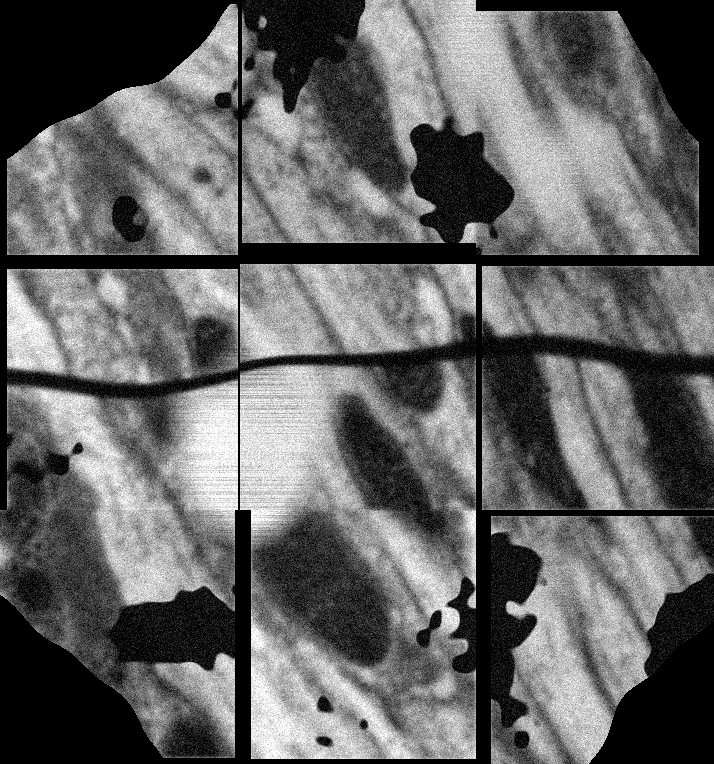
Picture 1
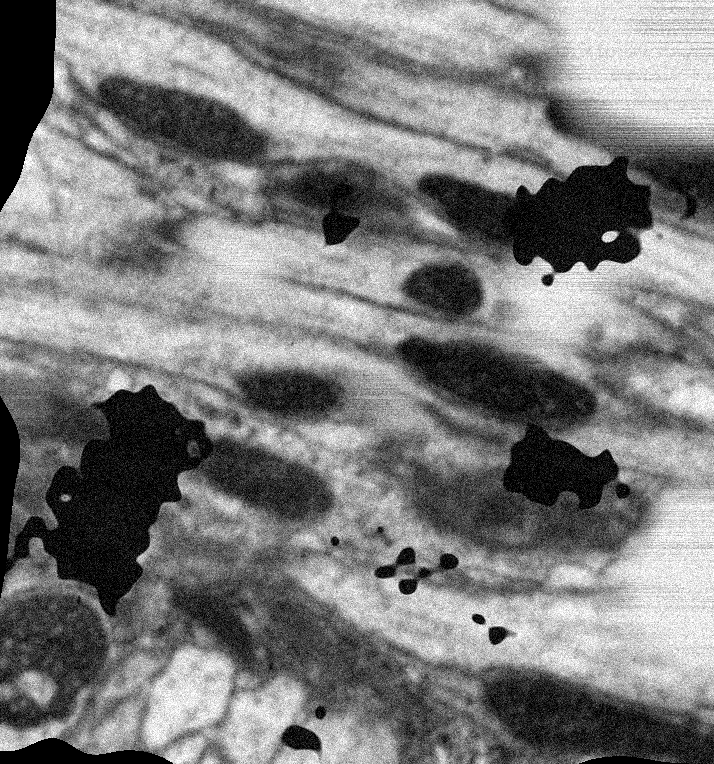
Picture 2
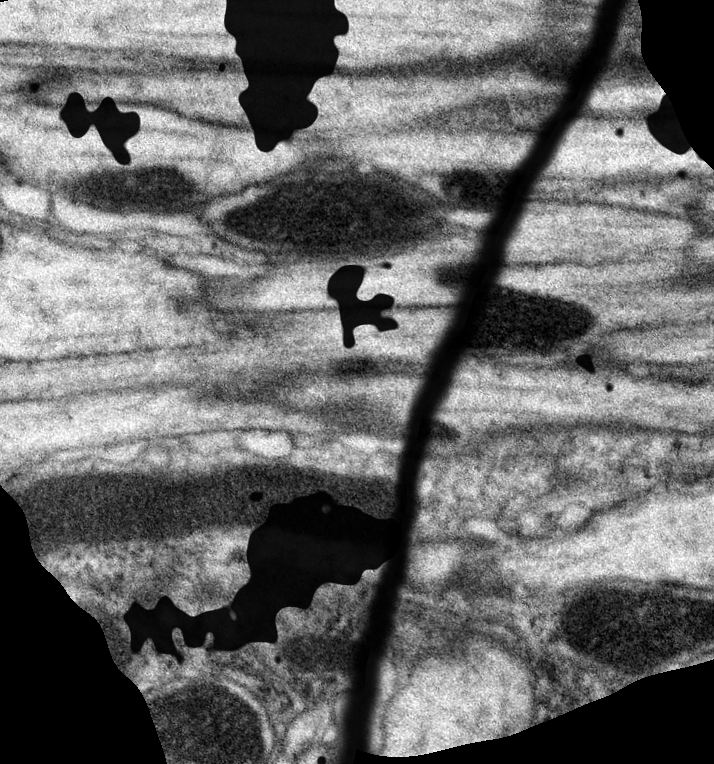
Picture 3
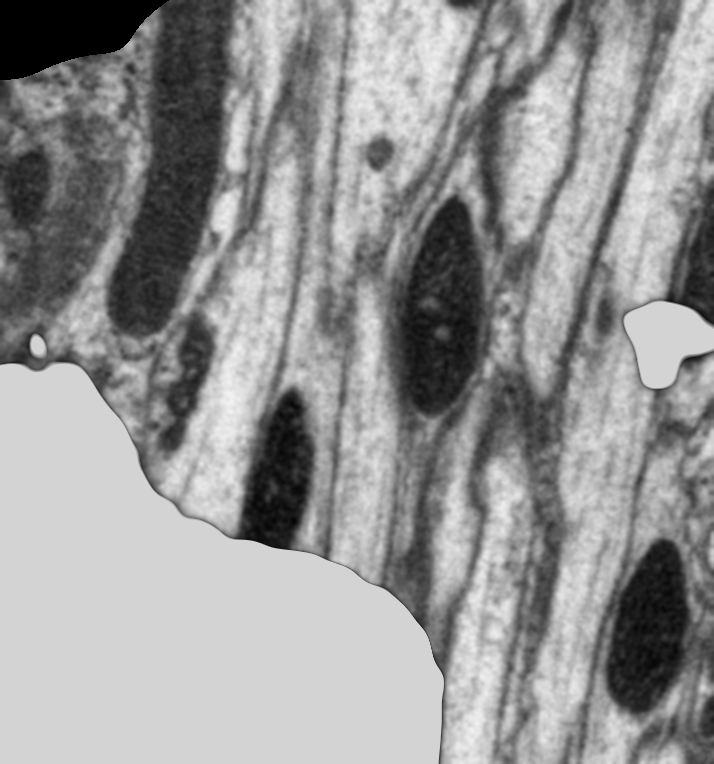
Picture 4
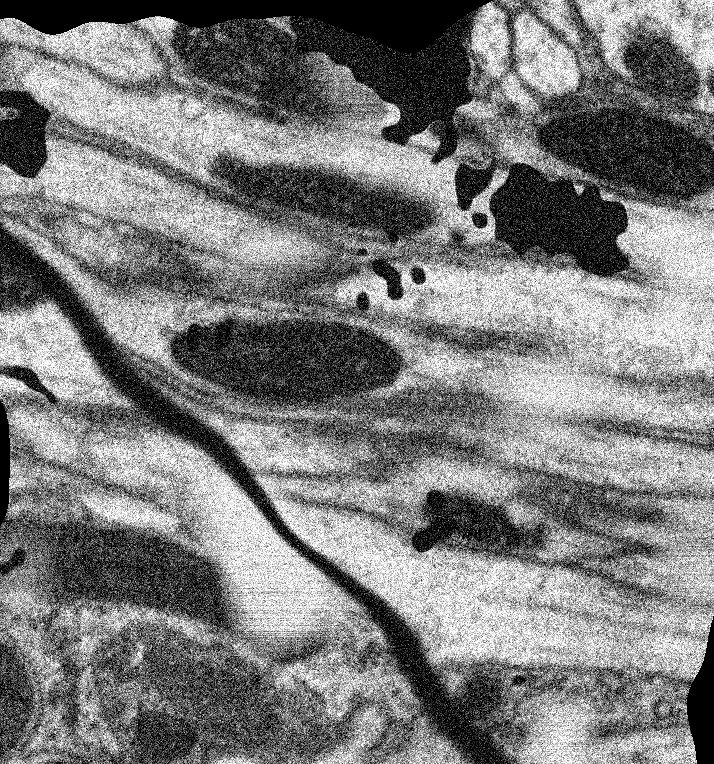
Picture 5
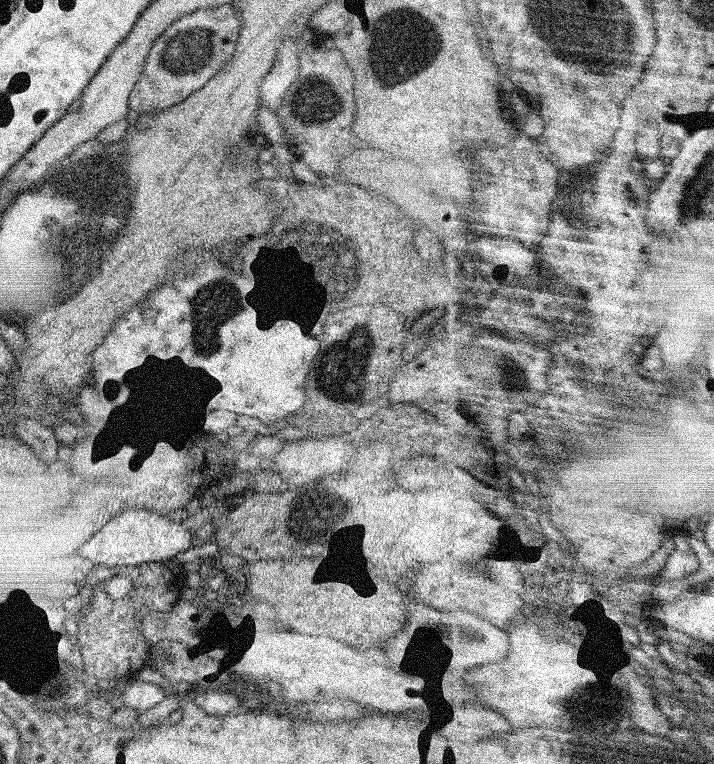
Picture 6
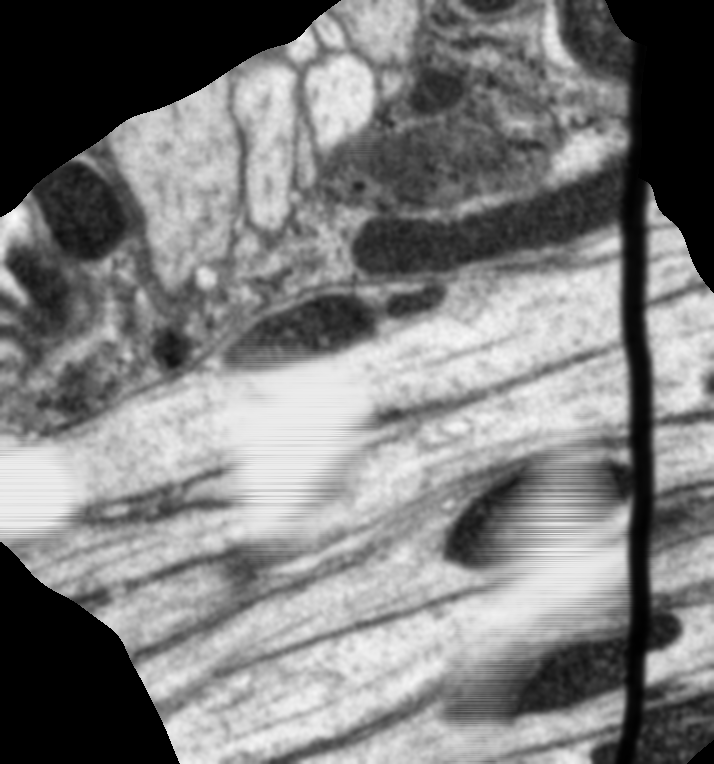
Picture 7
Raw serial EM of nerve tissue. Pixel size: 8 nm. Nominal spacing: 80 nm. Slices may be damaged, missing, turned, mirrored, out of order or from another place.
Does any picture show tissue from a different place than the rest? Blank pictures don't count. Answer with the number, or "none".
6

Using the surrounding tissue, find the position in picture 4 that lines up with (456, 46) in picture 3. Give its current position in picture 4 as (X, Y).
(583, 463)

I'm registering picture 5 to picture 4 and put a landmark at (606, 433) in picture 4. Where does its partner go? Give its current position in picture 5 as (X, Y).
(422, 190)

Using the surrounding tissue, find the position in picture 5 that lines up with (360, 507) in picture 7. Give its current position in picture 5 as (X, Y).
(437, 445)

